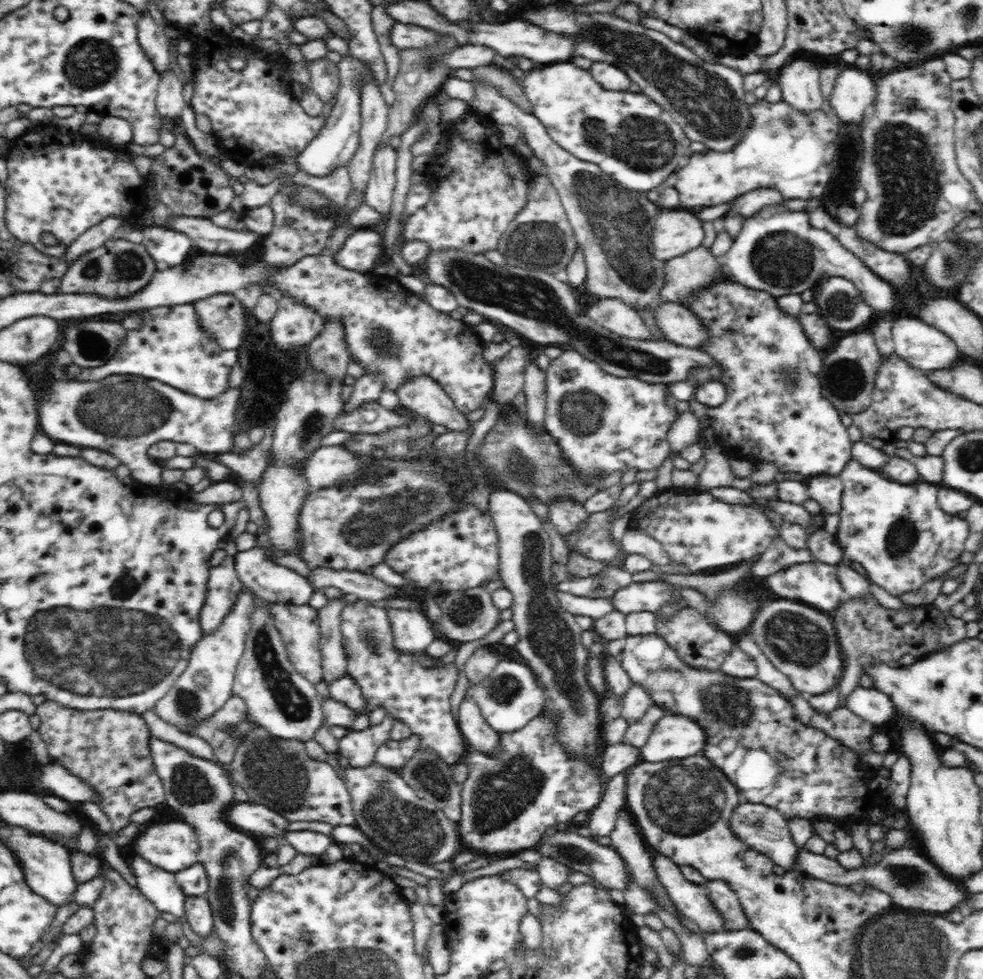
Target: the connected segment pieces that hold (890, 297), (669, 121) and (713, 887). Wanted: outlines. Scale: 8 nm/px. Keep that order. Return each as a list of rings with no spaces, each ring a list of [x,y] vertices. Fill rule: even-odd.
[[[783,203],[764,207],[757,216],[743,220],[742,230],[722,258],[733,280],[777,297],[800,295],[804,290],[820,285],[824,278],[841,276],[856,285],[862,298],[873,310],[874,319],[889,316],[896,310],[899,299],[892,286],[844,248],[834,235],[812,227],[805,211],[791,212]]]
[[[566,60],[542,65],[542,68],[534,66],[526,74],[522,89],[532,115],[542,122],[557,146],[579,160],[596,164],[604,174],[625,189],[647,193],[672,179],[674,172],[683,167],[688,158],[687,149],[683,144],[686,137],[675,116],[664,111],[662,106],[653,102],[646,94],[626,90],[605,90],[598,84],[589,70]]]
[[[707,881],[711,903],[715,905],[723,918],[723,930],[726,932],[742,930],[748,927],[748,918],[742,908],[738,895],[730,888],[728,882]]]

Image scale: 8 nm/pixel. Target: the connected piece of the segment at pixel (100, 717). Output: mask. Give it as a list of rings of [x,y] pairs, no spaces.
[[[48,699],[36,708],[36,713],[40,717],[40,736],[46,743],[52,762],[68,769],[70,774],[90,783],[94,790],[98,791],[101,800],[96,803],[112,823],[111,835],[115,835],[123,827],[128,826],[131,822],[130,815],[137,810],[165,802],[163,779],[156,773],[153,758],[149,752],[150,731],[139,714],[114,709],[69,709]]]

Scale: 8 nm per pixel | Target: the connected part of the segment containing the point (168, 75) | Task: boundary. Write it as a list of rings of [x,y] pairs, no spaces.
[[[169,68],[161,76],[156,107],[159,114],[169,122],[179,121],[185,108],[184,83],[185,80],[178,78]]]

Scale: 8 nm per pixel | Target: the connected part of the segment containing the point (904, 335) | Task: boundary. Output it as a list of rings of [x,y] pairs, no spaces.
[[[914,316],[895,320],[891,329],[897,357],[922,372],[948,368],[963,358],[952,338]]]

